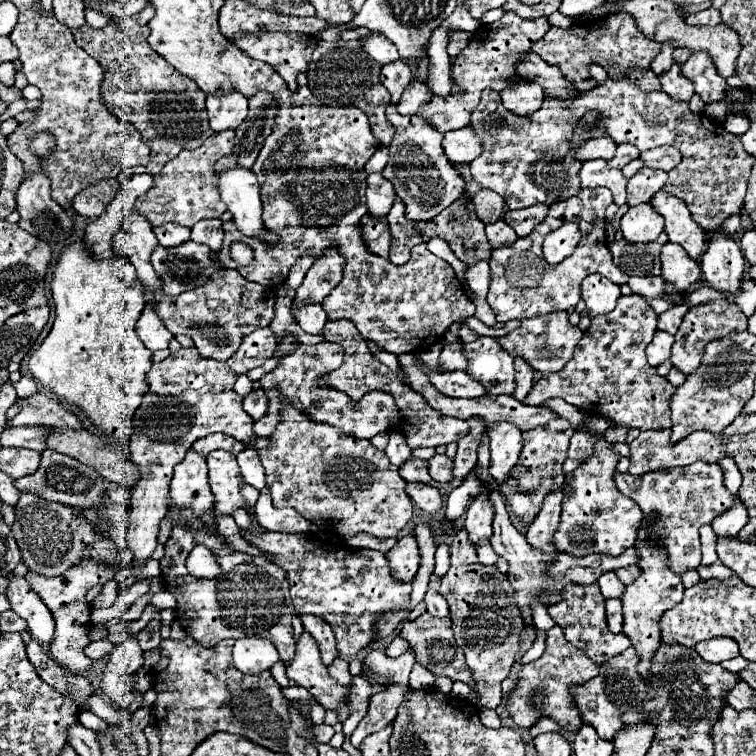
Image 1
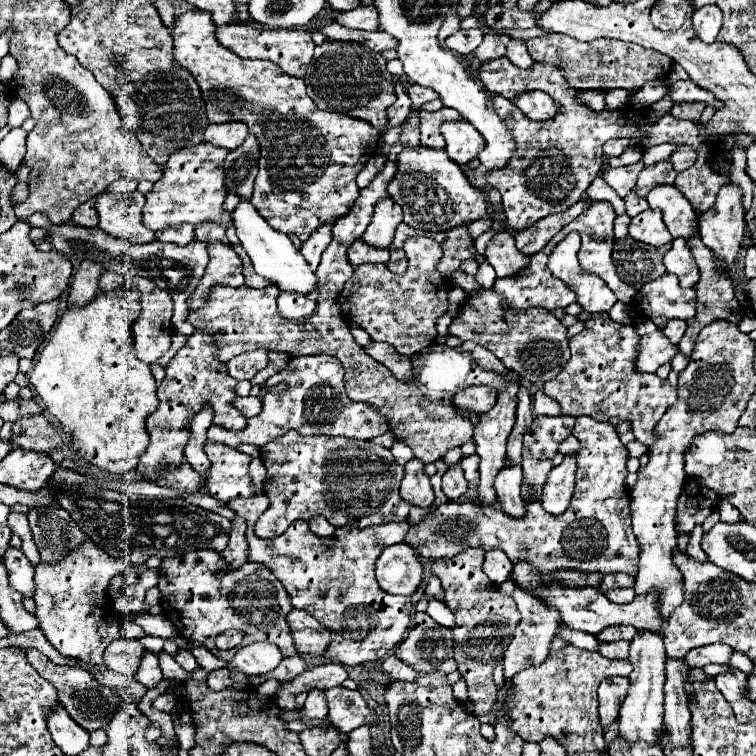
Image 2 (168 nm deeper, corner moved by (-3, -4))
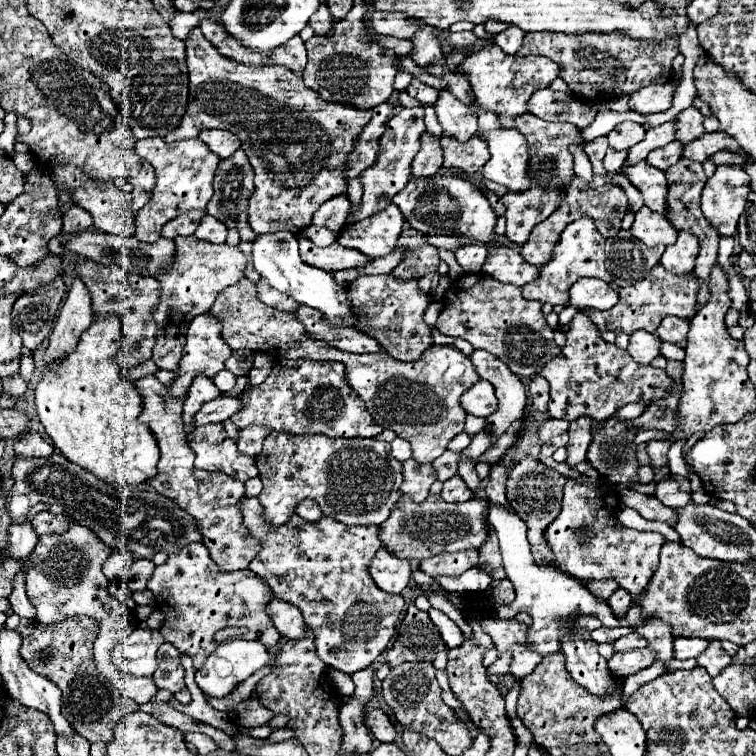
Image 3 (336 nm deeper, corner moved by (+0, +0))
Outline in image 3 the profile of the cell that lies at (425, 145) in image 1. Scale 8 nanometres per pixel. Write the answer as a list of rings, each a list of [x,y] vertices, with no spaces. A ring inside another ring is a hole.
[[[412,176],[410,182],[398,192],[392,202],[400,208],[406,224],[424,234],[458,234],[474,238],[478,242],[494,240],[496,214],[490,208],[490,202],[472,182],[458,176]]]

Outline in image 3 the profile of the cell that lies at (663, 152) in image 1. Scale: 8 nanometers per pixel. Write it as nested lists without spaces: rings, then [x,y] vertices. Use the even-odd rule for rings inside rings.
[[[706,132],[698,140],[692,140],[692,142],[684,144],[682,158],[704,162],[706,158],[710,158],[712,154],[716,154],[718,150],[724,150],[724,148],[732,150],[732,152],[740,152],[740,154],[746,156],[746,152],[728,134],[724,134],[724,132],[712,132],[712,134],[708,134]]]

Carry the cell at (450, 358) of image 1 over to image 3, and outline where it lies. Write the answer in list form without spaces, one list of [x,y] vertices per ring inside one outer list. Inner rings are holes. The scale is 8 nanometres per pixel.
[[[474,350],[470,356],[476,372],[492,382],[498,398],[498,408],[486,418],[484,430],[492,436],[492,442],[498,440],[510,426],[512,422],[520,420],[524,414],[526,406],[526,388],[520,382],[516,374],[512,374],[502,360],[492,356],[490,352],[484,350]]]

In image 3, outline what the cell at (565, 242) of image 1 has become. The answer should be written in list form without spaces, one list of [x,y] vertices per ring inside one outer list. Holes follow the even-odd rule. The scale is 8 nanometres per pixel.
[[[580,278],[570,288],[570,304],[578,310],[610,310],[618,302],[618,292],[614,292],[606,282],[596,278]]]

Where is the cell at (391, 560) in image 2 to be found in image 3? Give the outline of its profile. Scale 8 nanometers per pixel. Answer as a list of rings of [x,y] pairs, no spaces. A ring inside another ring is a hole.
[[[380,548],[370,564],[370,576],[384,592],[400,594],[412,578],[412,566],[408,560],[394,556],[386,548]]]

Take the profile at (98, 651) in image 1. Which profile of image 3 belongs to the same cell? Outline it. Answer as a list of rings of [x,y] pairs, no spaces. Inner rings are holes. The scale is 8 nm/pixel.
[[[136,628],[112,648],[112,660],[120,672],[152,676],[156,670],[156,650],[164,644],[160,632]]]

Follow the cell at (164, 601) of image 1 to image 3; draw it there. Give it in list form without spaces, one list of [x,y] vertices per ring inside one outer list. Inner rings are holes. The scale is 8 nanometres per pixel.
[[[136,560],[130,570],[130,580],[128,580],[128,590],[130,592],[142,592],[146,588],[148,578],[154,572],[154,563],[152,560]]]

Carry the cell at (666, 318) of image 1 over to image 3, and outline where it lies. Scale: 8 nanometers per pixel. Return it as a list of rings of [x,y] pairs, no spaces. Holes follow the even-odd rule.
[[[666,316],[656,334],[660,336],[660,340],[664,342],[672,342],[672,344],[684,344],[686,340],[686,334],[688,334],[688,320],[682,320],[682,318],[676,318],[676,316]]]

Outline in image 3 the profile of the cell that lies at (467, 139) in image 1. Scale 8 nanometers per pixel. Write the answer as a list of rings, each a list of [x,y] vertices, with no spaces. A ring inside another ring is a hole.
[[[440,92],[434,108],[444,136],[456,138],[464,144],[476,134],[476,114],[468,112],[468,108],[464,108],[464,104],[460,104],[454,96],[448,96],[448,92]]]

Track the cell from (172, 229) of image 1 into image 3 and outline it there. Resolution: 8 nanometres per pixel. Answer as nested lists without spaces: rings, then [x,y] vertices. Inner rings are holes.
[[[188,212],[184,216],[178,216],[176,220],[170,220],[162,228],[162,236],[164,238],[176,238],[176,236],[194,234],[196,224],[200,222],[200,216],[204,216],[204,212]]]

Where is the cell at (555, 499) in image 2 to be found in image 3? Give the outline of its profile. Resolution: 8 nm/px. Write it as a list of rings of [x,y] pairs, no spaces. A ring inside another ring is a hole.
[[[580,418],[580,420],[570,422],[568,434],[570,434],[570,442],[566,444],[566,450],[568,450],[566,464],[570,468],[576,468],[576,464],[586,460],[586,452],[592,442],[592,436],[588,436],[588,418]]]

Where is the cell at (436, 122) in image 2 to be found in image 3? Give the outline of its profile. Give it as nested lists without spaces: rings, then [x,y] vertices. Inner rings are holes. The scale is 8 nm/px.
[[[424,132],[420,138],[420,150],[412,162],[412,174],[414,176],[434,176],[442,168],[442,146],[440,138]]]

